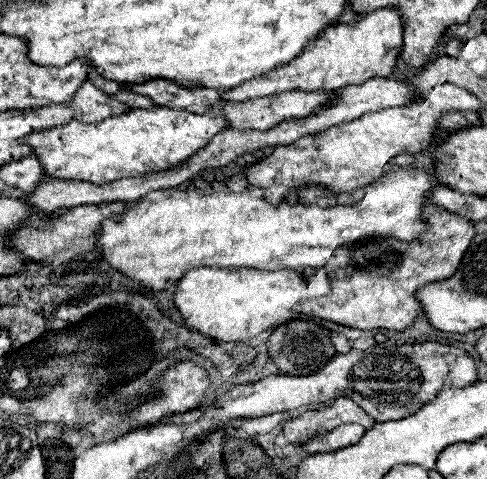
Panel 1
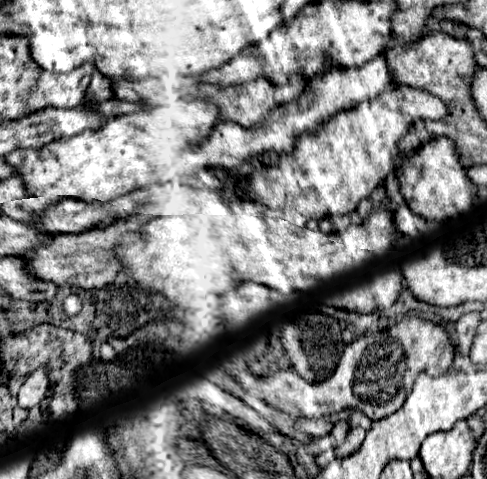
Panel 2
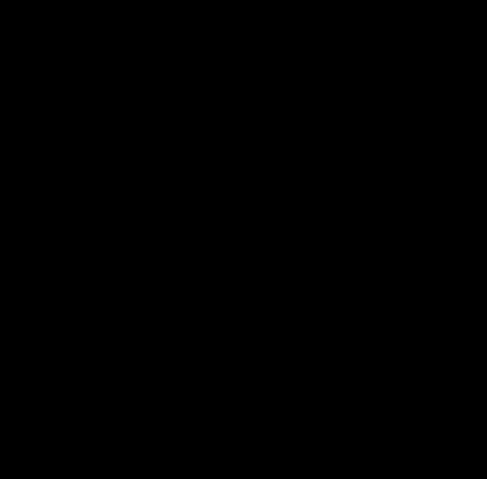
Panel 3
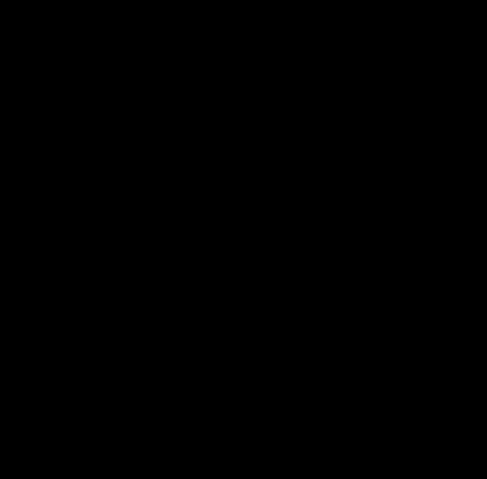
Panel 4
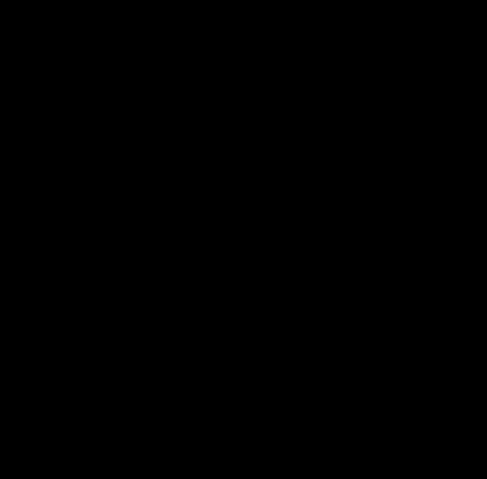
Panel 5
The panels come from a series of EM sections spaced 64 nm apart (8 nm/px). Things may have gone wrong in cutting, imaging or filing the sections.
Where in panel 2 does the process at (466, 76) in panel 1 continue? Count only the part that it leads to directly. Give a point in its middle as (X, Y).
(439, 64)

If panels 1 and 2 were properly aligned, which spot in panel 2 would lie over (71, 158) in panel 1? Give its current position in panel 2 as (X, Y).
(65, 176)

